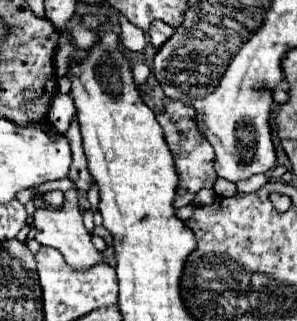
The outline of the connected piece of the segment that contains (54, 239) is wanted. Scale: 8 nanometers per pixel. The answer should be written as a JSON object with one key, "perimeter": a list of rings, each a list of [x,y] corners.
{"perimeter":[[[72,190],[72,192],[66,194],[62,210],[44,210],[44,208],[36,210],[34,224],[36,224],[36,240],[42,246],[56,248],[64,256],[64,260],[70,266],[74,266],[74,270],[90,270],[92,266],[106,262],[104,252],[98,252],[94,248],[92,236],[88,234],[88,230],[82,224],[82,214],[78,210],[78,192],[76,190]]]}

